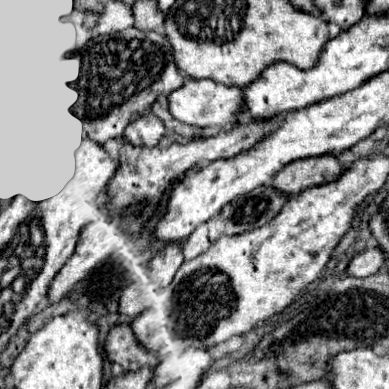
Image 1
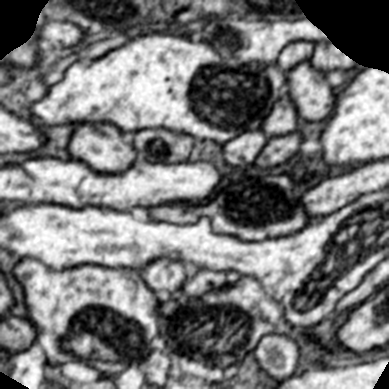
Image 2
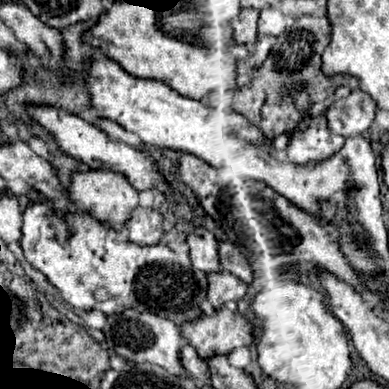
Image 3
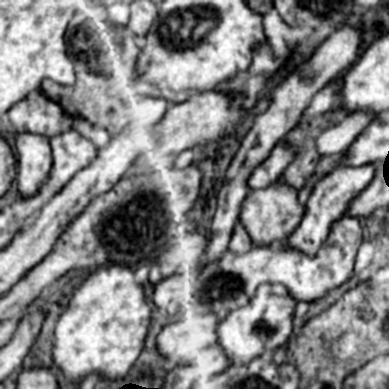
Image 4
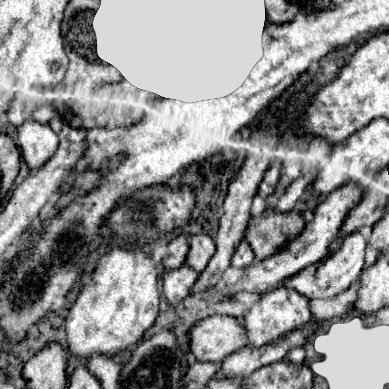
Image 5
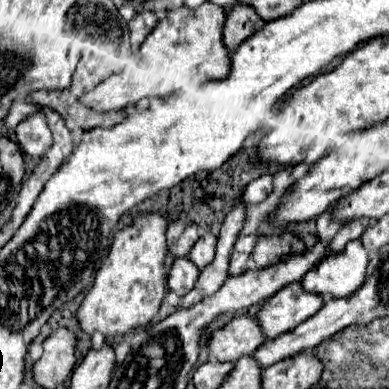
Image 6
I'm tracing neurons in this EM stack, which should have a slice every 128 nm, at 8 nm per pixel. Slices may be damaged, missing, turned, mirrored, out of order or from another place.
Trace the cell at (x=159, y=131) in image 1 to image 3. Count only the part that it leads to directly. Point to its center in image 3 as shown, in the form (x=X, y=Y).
(x=295, y=64)

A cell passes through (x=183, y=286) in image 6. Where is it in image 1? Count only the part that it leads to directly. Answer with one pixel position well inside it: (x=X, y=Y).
(x=149, y=327)

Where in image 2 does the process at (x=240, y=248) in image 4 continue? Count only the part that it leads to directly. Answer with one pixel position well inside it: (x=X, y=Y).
(x=160, y=145)

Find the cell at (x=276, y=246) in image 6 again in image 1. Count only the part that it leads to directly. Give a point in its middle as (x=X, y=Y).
(x=322, y=170)

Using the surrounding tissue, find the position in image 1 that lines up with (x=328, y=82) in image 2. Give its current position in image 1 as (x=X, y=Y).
(x=134, y=363)

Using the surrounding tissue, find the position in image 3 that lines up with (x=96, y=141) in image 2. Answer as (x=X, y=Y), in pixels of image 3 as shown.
(x=80, y=187)

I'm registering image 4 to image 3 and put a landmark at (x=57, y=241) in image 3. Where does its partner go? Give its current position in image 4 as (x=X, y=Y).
(x=327, y=241)

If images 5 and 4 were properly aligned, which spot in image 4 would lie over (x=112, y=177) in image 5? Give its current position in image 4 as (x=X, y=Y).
(x=110, y=181)

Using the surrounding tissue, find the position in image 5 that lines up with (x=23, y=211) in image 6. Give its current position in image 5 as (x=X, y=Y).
(x=23, y=210)

